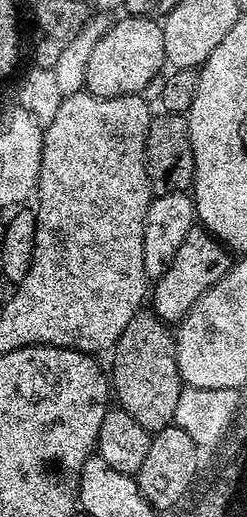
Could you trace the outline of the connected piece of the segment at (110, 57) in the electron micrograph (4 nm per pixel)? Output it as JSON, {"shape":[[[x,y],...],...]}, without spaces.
{"shape":[[[124,16],[124,19],[113,21],[111,28],[94,44],[94,52],[90,52],[86,64],[86,80],[84,90],[94,96],[126,96],[127,94],[141,95],[150,80],[161,73],[160,65],[165,65],[164,32],[159,21],[151,22],[148,16]]]}

